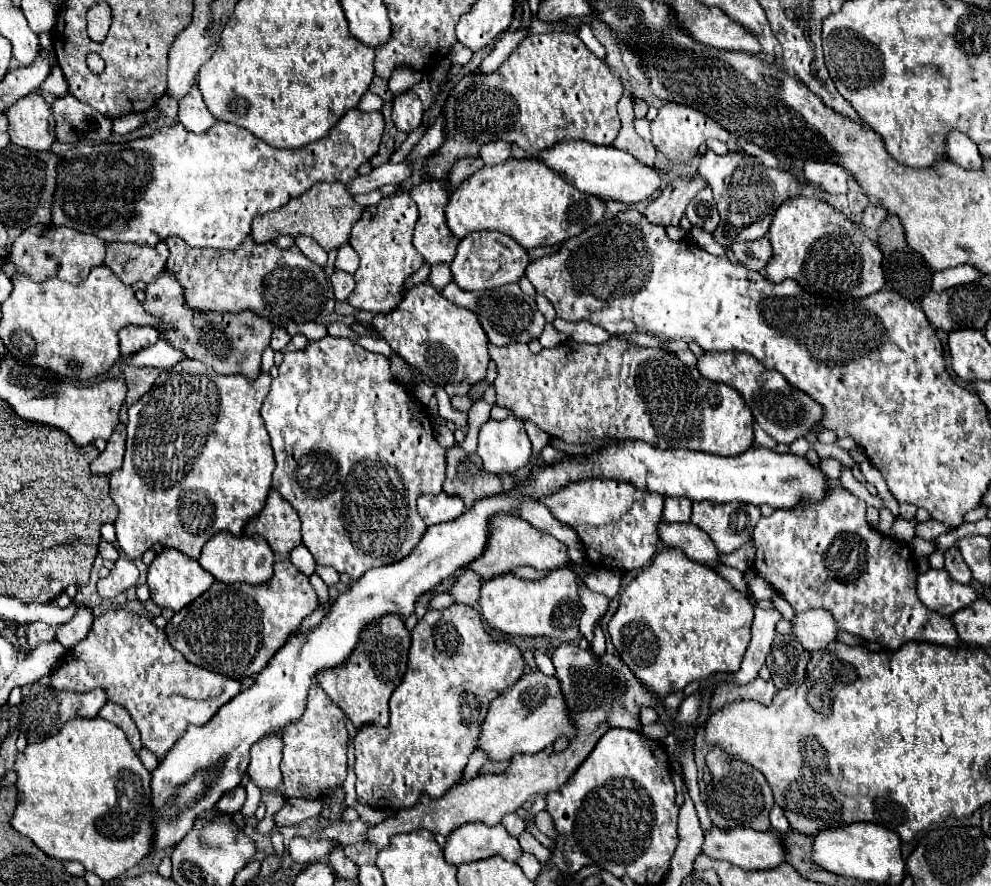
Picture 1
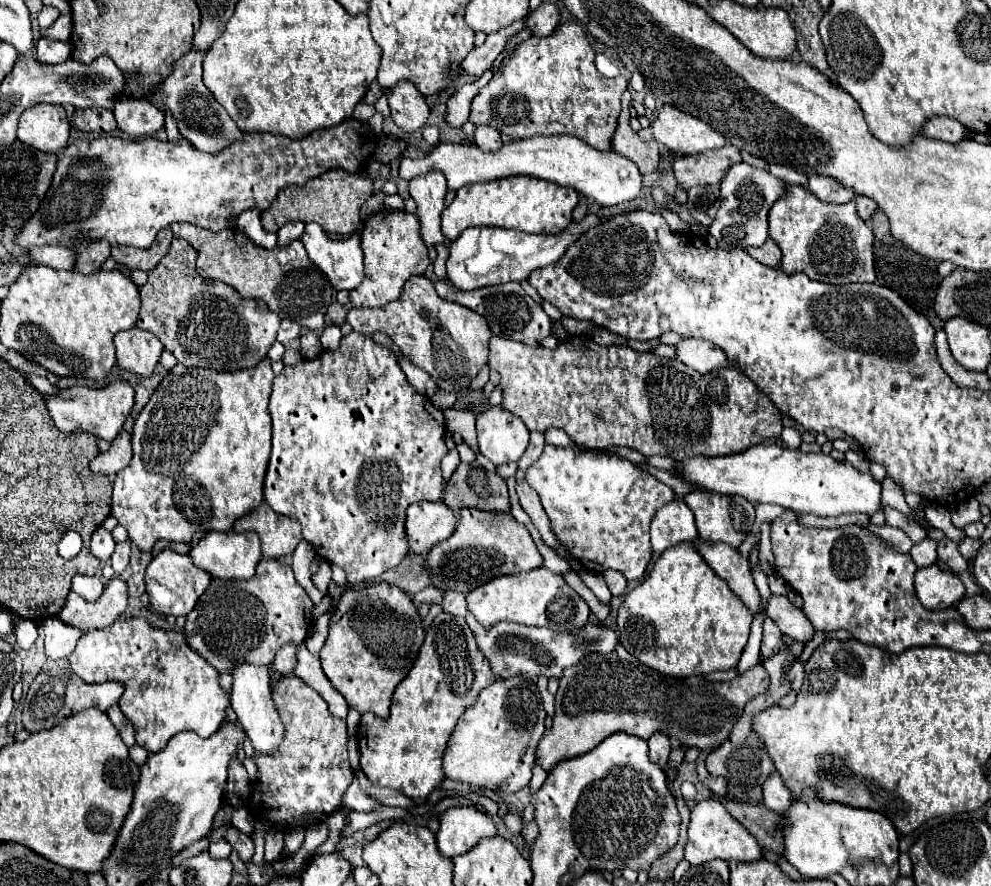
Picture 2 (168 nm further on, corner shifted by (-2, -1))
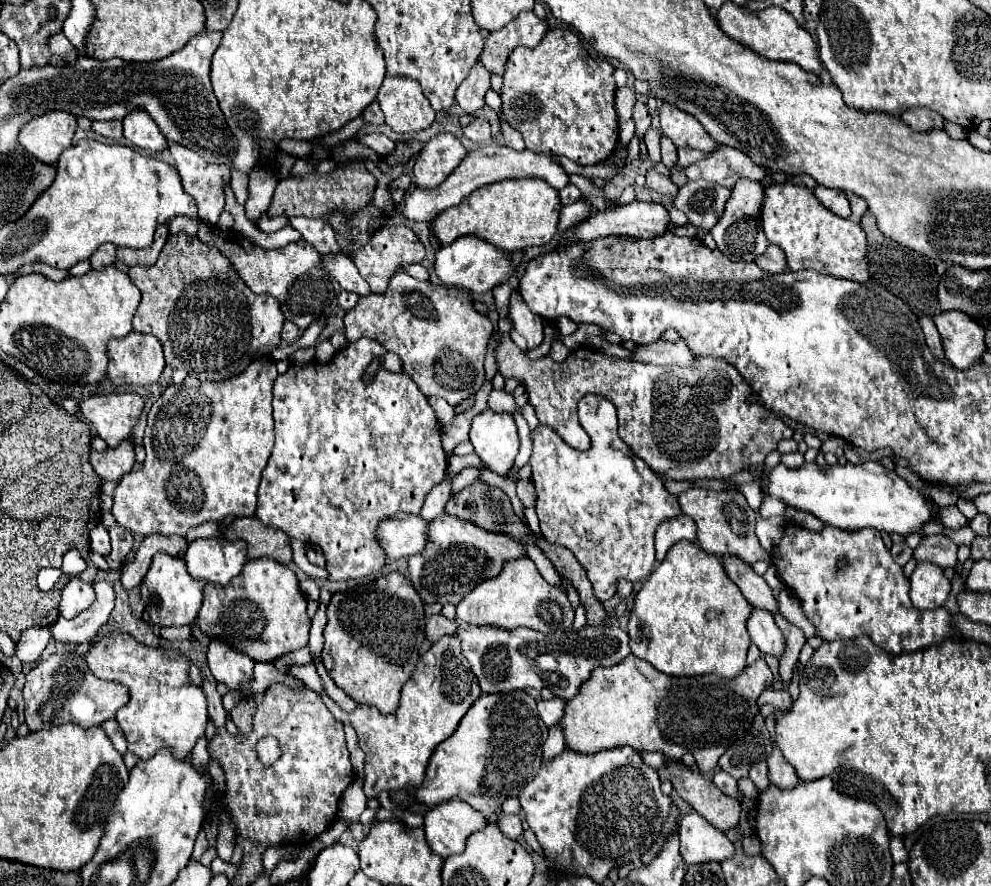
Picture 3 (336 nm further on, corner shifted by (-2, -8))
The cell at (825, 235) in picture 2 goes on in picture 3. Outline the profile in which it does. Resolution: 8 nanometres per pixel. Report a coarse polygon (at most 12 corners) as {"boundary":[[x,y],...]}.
{"boundary":[[769,184],[761,226],[791,270],[867,282],[861,226]]}

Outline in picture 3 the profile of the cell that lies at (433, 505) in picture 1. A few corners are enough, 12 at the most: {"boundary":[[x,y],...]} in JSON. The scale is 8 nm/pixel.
{"boundary":[[395,514],[377,526],[385,556],[409,558],[425,548],[429,524]]}

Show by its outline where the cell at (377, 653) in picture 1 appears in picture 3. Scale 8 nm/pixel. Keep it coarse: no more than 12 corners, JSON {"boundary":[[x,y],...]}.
{"boundary":[[391,572],[331,596],[323,664],[393,714],[423,600]]}

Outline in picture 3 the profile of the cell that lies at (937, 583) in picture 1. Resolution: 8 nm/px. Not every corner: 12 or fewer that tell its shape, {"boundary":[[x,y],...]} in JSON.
{"boundary":[[917,562],[909,584],[913,606],[943,606],[951,584],[931,562]]}

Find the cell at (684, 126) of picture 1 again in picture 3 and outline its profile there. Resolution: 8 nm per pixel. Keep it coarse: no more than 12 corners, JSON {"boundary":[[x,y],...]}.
{"boundary":[[663,104],[663,134],[675,146],[709,152],[717,142],[691,114]]}

